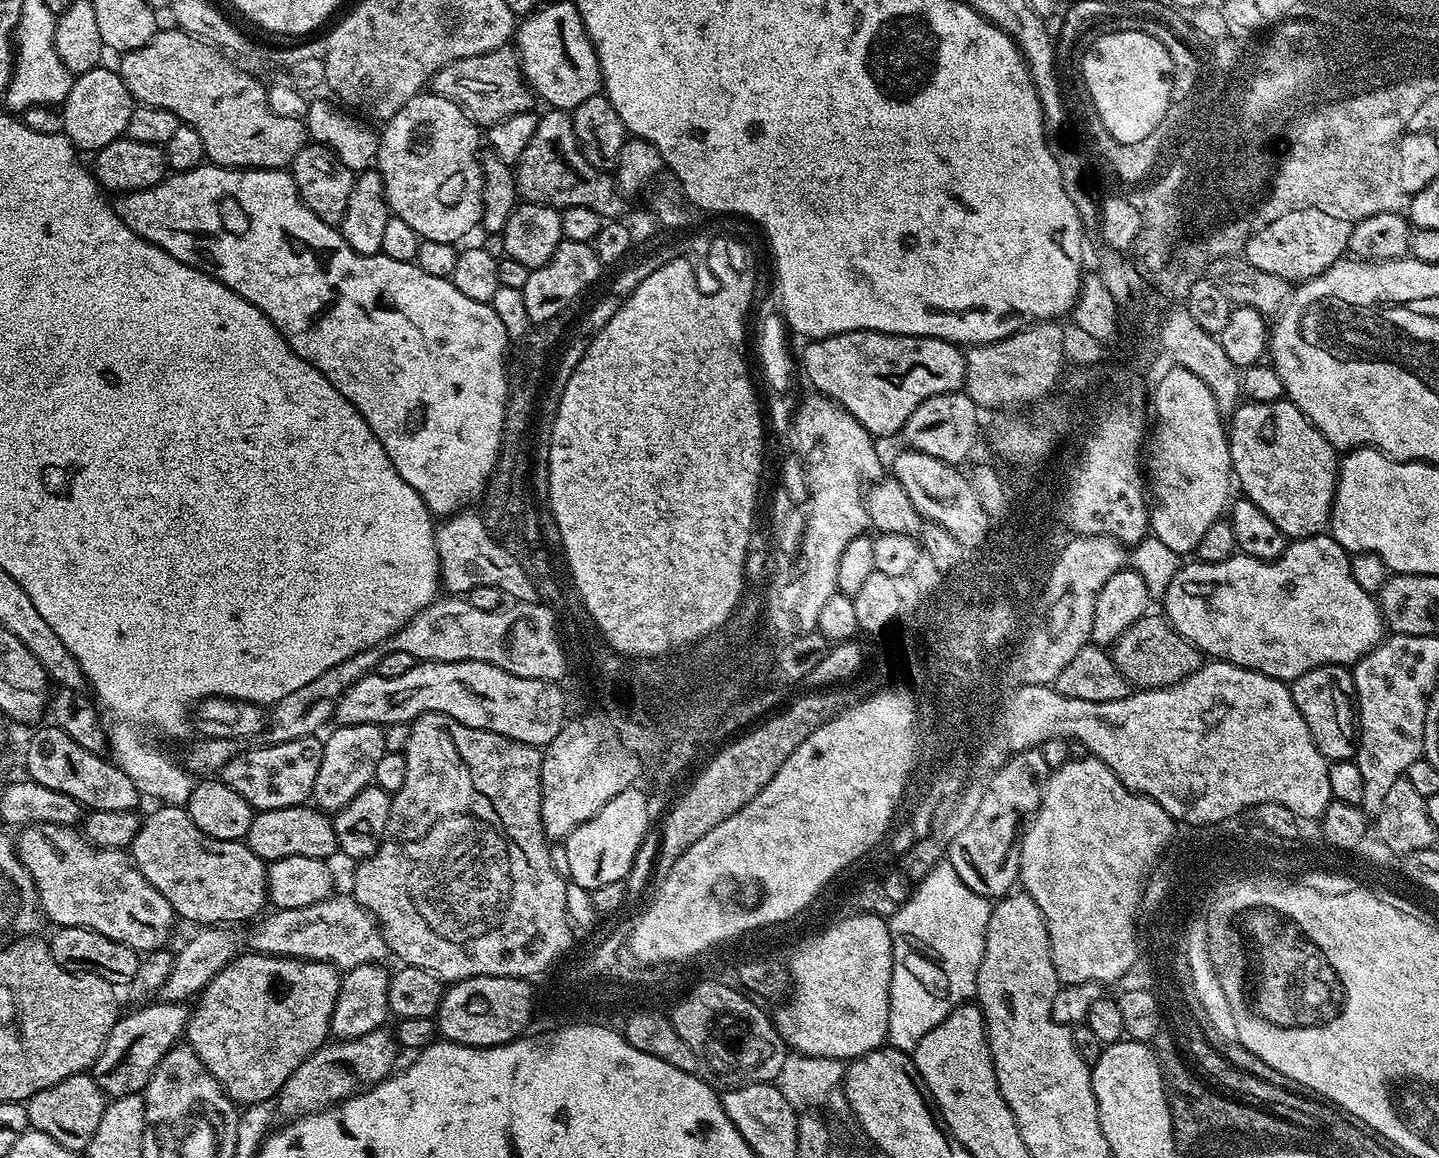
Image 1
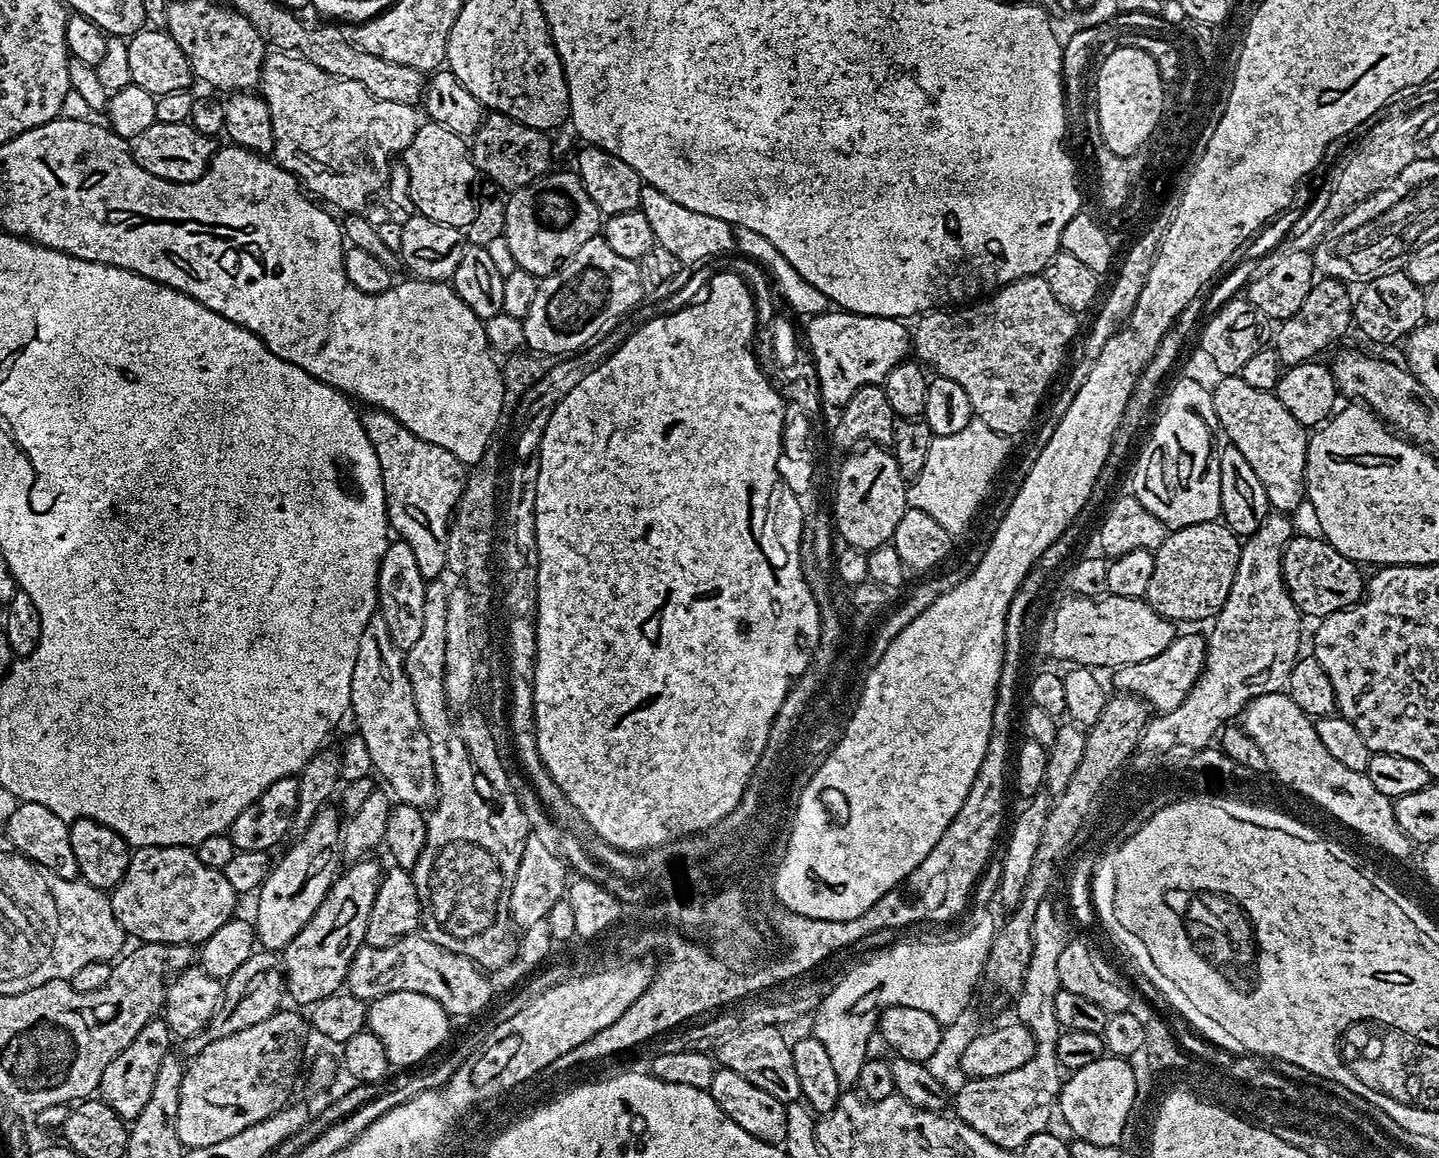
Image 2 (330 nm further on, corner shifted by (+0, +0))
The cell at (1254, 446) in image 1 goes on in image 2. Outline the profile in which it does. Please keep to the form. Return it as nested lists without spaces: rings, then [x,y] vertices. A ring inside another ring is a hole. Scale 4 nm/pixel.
[[[1222,376],[1220,382],[1211,391],[1214,402],[1215,414],[1220,423],[1219,431],[1224,432],[1227,443],[1238,448],[1239,453],[1250,462],[1251,469],[1262,482],[1262,488],[1266,492],[1269,505],[1277,513],[1292,514],[1292,511],[1306,500],[1306,473],[1308,471],[1308,441],[1310,432],[1305,425],[1290,414],[1290,410],[1282,405],[1273,391],[1262,391],[1249,386],[1243,378],[1235,376]]]

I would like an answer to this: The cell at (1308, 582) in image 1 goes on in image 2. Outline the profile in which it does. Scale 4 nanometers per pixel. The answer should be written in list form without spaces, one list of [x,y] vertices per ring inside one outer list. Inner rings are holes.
[[[1075,594],[1067,598],[1052,616],[1052,652],[1060,660],[1069,660],[1069,665],[1115,670],[1123,664],[1146,662],[1146,658],[1162,654],[1178,635],[1177,625],[1156,613],[1144,598],[1135,600],[1111,594],[1099,599]]]

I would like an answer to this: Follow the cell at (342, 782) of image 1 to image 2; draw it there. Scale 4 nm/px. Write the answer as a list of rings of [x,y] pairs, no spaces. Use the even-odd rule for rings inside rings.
[[[320,808],[310,826],[296,838],[297,841],[290,848],[283,849],[284,857],[273,863],[264,885],[258,889],[254,927],[261,949],[283,950],[295,938],[298,930],[302,930],[302,926],[314,918],[318,906],[322,906],[326,894],[332,889],[332,882],[338,875],[336,856],[338,860],[342,840],[342,820],[339,811],[333,808]],[[299,868],[304,868],[304,872],[296,872]]]

